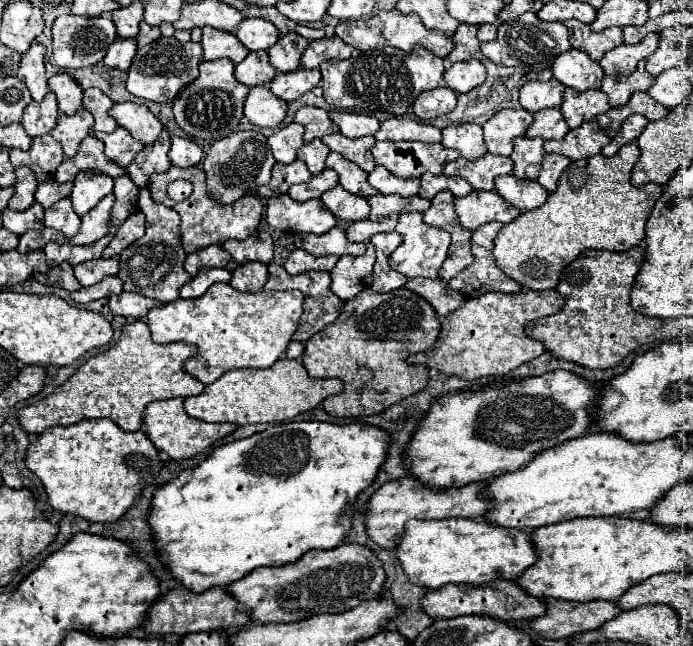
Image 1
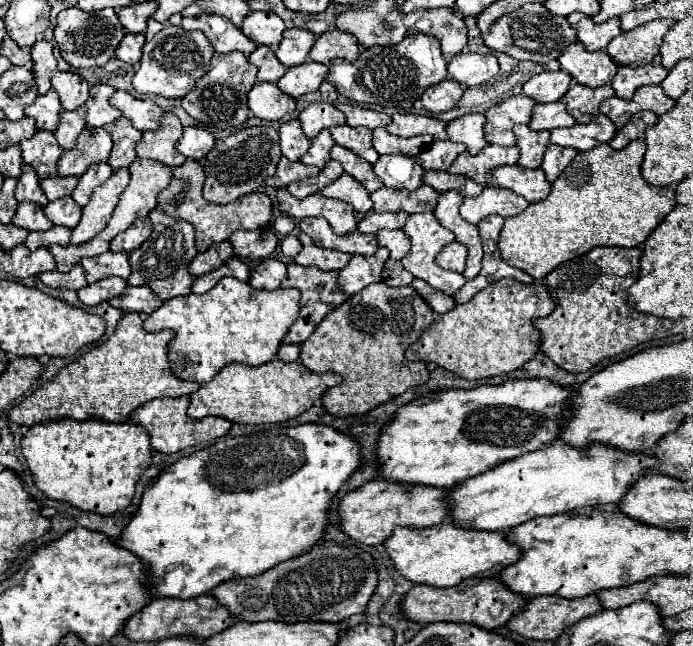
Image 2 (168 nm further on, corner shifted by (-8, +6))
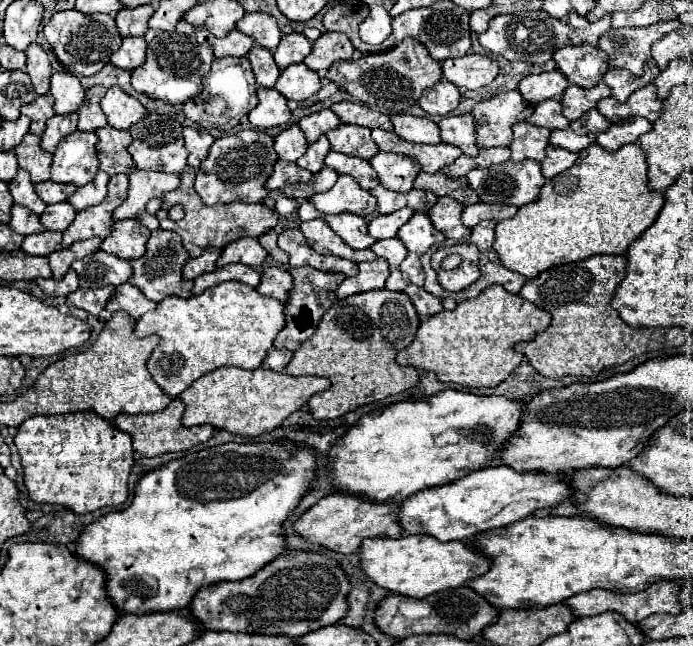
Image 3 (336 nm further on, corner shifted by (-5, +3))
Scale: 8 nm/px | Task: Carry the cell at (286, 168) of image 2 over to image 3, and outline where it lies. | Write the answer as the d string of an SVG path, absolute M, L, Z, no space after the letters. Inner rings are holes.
M276 162L272 176L266 180L268 190L276 190L288 184L298 184L298 182L308 182L312 174L292 162Z

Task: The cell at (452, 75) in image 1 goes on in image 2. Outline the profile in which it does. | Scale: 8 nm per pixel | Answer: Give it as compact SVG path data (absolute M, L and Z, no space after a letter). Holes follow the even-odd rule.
M459 53L447 65L449 77L467 87L483 85L499 71L499 63L495 55L481 53Z

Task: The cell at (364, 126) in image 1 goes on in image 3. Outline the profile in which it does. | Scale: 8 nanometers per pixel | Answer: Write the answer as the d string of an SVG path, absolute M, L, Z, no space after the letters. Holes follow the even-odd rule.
M338 102L332 104L332 110L336 112L336 116L340 118L342 123L358 124L366 126L366 128L382 128L382 130L392 130L392 122L390 116L374 112L362 104L356 102Z

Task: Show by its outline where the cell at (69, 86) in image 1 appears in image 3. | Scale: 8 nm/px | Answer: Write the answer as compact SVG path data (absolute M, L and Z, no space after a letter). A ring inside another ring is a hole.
M58 72L50 78L50 94L54 96L56 114L76 112L84 102L84 88L78 78L70 72Z

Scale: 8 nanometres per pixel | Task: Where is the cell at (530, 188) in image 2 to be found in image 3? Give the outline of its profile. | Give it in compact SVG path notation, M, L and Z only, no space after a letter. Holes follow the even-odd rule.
M524 160L524 162L500 162L500 164L492 164L490 168L476 168L472 172L468 172L468 184L472 186L472 190L480 196L480 202L486 204L514 204L514 206L524 206L530 204L538 198L540 188L544 186L546 178L540 172L540 164L534 160Z

